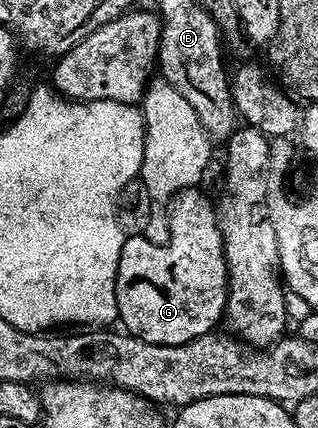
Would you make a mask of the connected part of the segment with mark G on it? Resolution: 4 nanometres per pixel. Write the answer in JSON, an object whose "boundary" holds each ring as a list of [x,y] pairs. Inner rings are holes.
{"boundary":[[[201,188],[180,191],[175,199],[176,211],[171,211],[172,239],[165,246],[154,244],[143,236],[125,237],[122,256],[116,273],[116,313],[124,321],[123,329],[150,344],[177,346],[186,344],[217,329],[228,299],[228,265],[224,255],[222,214],[212,198]]]}

